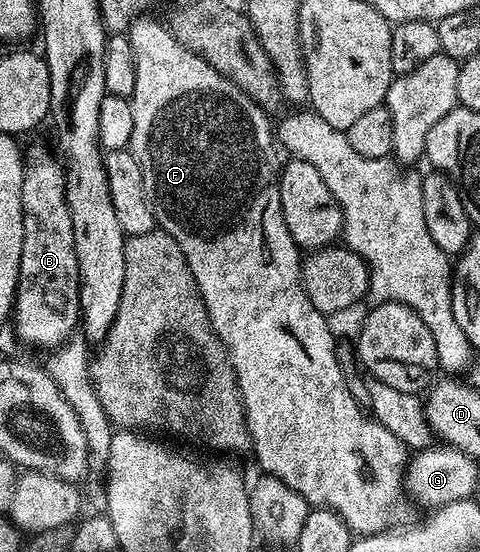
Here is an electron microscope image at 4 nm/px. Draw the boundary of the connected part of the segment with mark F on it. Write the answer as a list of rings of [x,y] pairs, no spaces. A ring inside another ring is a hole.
[[[153,16],[135,18],[128,29],[132,60],[136,64],[136,88],[134,96],[130,99],[132,108],[132,136],[130,137],[129,151],[136,156],[140,164],[140,172],[144,176],[146,196],[150,200],[150,207],[154,209],[155,223],[180,244],[180,252],[188,260],[188,268],[192,268],[192,276],[198,285],[200,296],[206,305],[212,328],[216,336],[226,346],[230,354],[232,368],[236,372],[238,391],[244,404],[246,423],[250,433],[252,455],[258,461],[263,475],[279,478],[288,488],[292,488],[311,507],[323,510],[335,510],[344,520],[346,527],[355,535],[378,534],[391,525],[390,517],[398,510],[398,505],[404,499],[404,483],[408,465],[408,451],[404,443],[396,440],[384,424],[380,424],[369,413],[364,412],[360,404],[352,398],[345,384],[344,376],[337,363],[336,339],[330,331],[327,315],[322,314],[313,307],[312,300],[306,295],[302,285],[302,263],[300,248],[292,240],[288,232],[288,224],[284,224],[284,212],[280,200],[280,161],[278,162],[279,147],[276,145],[276,134],[272,129],[272,122],[268,119],[267,111],[261,110],[254,101],[246,95],[236,84],[229,82],[206,58],[196,56],[161,21]]]

